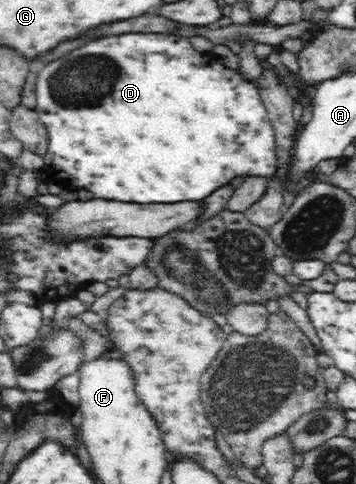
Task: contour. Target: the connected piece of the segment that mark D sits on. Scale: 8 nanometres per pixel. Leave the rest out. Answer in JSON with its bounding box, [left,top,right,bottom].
[33,34,278,202]

